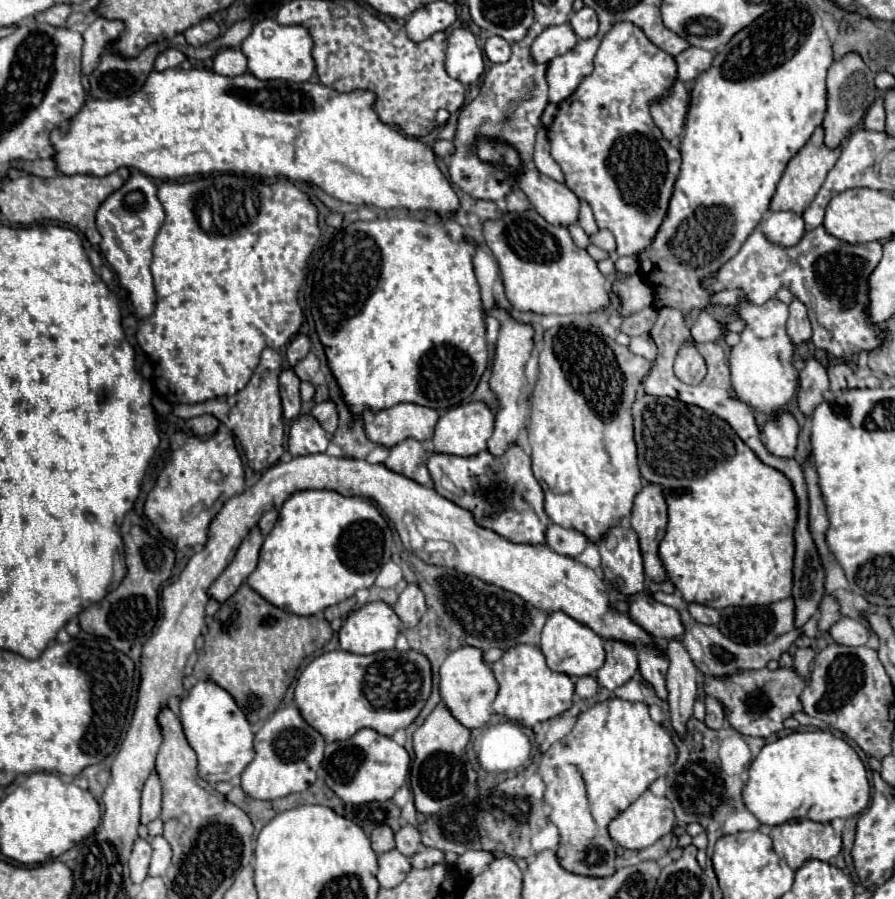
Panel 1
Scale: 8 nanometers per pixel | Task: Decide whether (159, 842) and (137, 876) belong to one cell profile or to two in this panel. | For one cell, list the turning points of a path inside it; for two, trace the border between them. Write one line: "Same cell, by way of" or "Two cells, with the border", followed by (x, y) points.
Two cells, with the border (148, 839), (153, 851), (151, 856), (151, 863), (149, 866), (149, 876)

